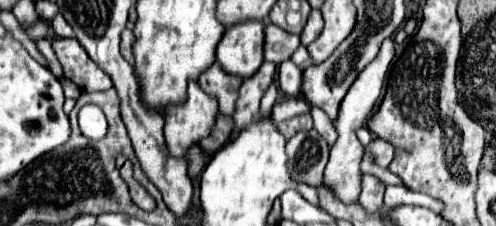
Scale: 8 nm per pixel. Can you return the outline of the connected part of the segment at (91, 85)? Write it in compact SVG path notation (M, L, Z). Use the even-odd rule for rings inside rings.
M57 37L53 39L53 51L57 53L57 59L63 67L63 75L79 85L81 91L93 93L113 87L111 77L91 61L91 57L85 53L77 39Z

